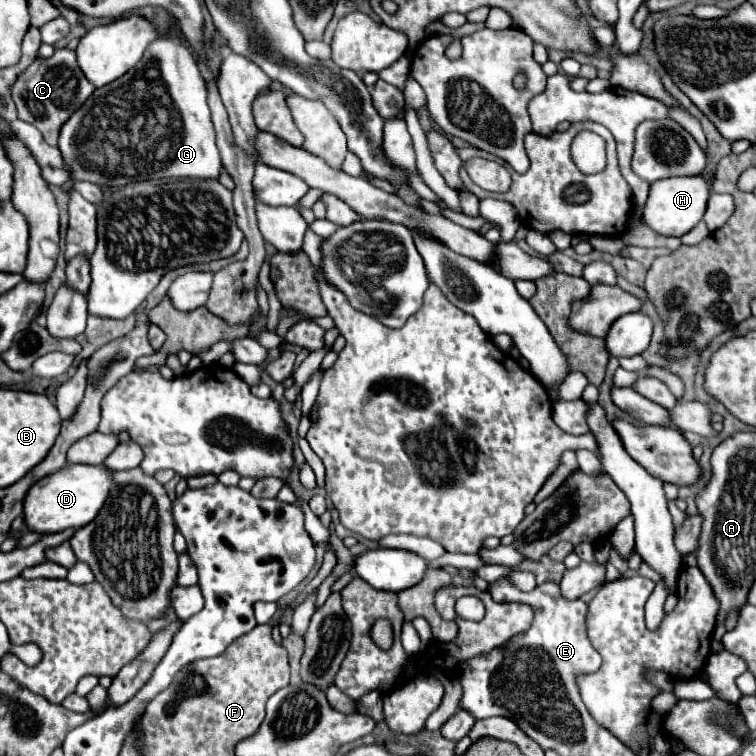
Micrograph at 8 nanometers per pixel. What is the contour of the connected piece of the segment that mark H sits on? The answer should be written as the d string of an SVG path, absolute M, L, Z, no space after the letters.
M686 176L686 178L664 178L658 180L650 186L648 192L648 200L644 204L644 212L642 212L642 222L652 228L658 234L664 236L682 236L686 232L690 232L704 216L706 210L706 200L708 200L710 188L708 184L702 180L702 176Z

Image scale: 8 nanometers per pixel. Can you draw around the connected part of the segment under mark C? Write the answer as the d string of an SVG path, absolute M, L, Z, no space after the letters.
M58 48L50 58L38 56L26 68L26 72L16 78L16 82L10 86L10 92L18 108L18 118L36 126L44 140L50 146L56 146L60 128L88 100L88 96L94 92L94 84L90 84L78 68L76 52L70 48Z

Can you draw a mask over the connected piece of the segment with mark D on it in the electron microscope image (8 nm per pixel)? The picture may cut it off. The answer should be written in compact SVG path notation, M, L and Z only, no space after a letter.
M66 464L58 472L40 478L24 498L24 522L28 530L50 534L62 532L66 528L82 528L86 522L92 522L106 500L106 492L110 490L110 476L112 472L106 470L102 464Z

